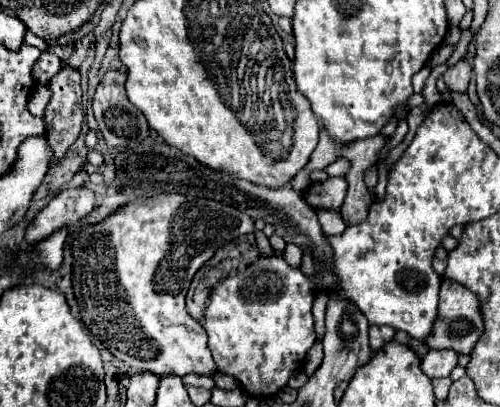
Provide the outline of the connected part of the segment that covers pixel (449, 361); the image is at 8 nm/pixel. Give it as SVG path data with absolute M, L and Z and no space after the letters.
M430 350L422 358L422 370L430 378L448 376L456 364L458 364L458 352L454 352L454 350Z

